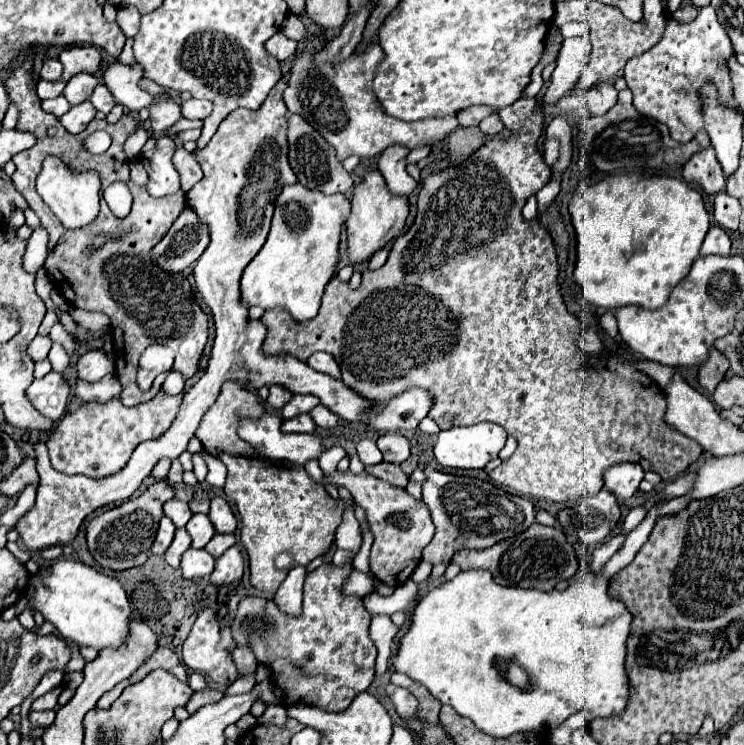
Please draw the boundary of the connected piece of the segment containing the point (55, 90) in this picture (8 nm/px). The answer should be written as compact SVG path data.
M41 79L37 83L37 95L39 95L39 99L53 99L53 97L61 95L63 87L65 87L65 83L61 79L59 81L43 81Z

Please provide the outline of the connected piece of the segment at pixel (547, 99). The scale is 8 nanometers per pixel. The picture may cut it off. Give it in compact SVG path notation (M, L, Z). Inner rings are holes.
M587 37L563 39L559 49L557 67L551 75L551 85L543 95L543 105L555 105L563 95L573 91L583 67L587 67L587 59L591 55L591 43Z

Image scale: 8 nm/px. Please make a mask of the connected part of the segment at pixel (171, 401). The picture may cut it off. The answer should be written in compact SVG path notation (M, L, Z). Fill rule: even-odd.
M159 389L151 401L139 403L135 407L125 407L121 399L111 399L111 403L93 401L81 405L75 413L67 413L63 419L59 419L55 431L45 441L53 469L67 475L83 473L91 479L115 475L127 465L133 449L139 443L159 439L159 435L171 427L179 411L179 403L183 403L183 395L185 393L169 395L165 389Z

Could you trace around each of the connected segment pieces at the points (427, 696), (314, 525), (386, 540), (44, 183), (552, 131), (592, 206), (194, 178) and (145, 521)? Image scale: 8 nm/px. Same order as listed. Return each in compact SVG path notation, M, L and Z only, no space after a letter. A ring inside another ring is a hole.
M393 673L391 681L395 681L399 687L409 689L419 699L419 713L425 719L429 719L431 723L439 721L439 709L441 709L441 705L439 705L439 701L421 683L417 683L417 681L409 679L407 675L401 675L401 673Z
M225 381L217 401L197 427L195 437L209 455L221 459L227 467L227 483L223 489L241 513L241 543L249 555L253 587L275 593L287 575L287 569L275 567L275 557L279 553L291 553L293 565L309 565L317 555L327 553L347 505L343 499L331 497L323 485L315 483L303 465L281 469L269 459L263 459L247 441L239 439L239 423L243 419L259 419L263 413L265 407L253 391L239 381Z
M337 471L329 475L327 479L335 487L339 485L347 487L353 495L355 505L359 505L365 511L369 531L373 533L373 547L371 547L371 557L369 557L373 575L381 583L387 583L393 587L403 585L411 577L415 567L419 565L421 551L425 545L429 545L435 533L435 527L425 503L413 499L405 489L393 487L387 481L381 481L367 473L353 475L353 473Z
M47 157L37 177L37 193L66 229L83 227L97 217L100 211L100 190L101 180L95 171L75 172L57 157Z
M555 117L549 127L547 127L547 137L557 137L561 141L561 149L559 149L559 161L557 161L557 175L561 175L561 171L569 165L571 159L571 125L567 123L565 117Z
M635 172L609 173L595 185L580 183L573 193L569 213L577 242L574 281L583 289L588 302L607 309L619 309L623 305L641 305L645 309L663 307L677 283L691 271L691 263L699 257L701 243L711 227L701 193L685 181L663 175L645 177Z
M183 147L175 151L173 163L175 163L175 167L177 167L179 173L181 173L181 187L183 187L183 191L187 193L187 191L203 177L203 171L201 171L197 159L193 157L193 153L189 153L189 151L183 149Z
M157 481L149 485L143 495L127 499L121 505L91 519L87 525L87 545L93 559L103 569L111 571L125 571L143 565L151 555L151 543L155 541L159 519L163 517L163 503L171 497L175 497L173 487L165 481Z

